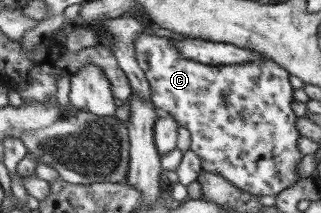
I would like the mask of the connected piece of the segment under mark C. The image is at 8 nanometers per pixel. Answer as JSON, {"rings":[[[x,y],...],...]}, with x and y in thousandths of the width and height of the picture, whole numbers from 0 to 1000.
{"rings":[[[436,80],[436,103],[449,113],[449,155],[424,192],[424,272],[467,385],[474,474],[505,526],[542,540],[561,587],[592,620],[592,695],[629,742],[629,793],[679,808],[729,873],[807,925],[860,920],[910,878],[938,836],[922,793],[947,728],[922,690],[938,629],[931,549],[916,521],[916,408],[897,329],[854,282],[766,305],[648,305],[586,277],[536,178],[467,164],[480,113],[461,85]]]}

